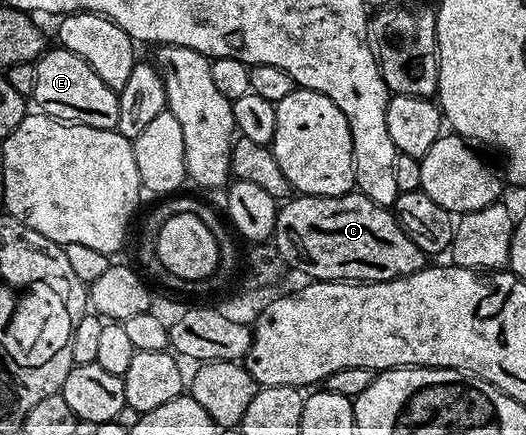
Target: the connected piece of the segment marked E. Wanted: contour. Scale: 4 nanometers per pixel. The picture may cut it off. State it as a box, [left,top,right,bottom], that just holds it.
[32,48,119,130]

